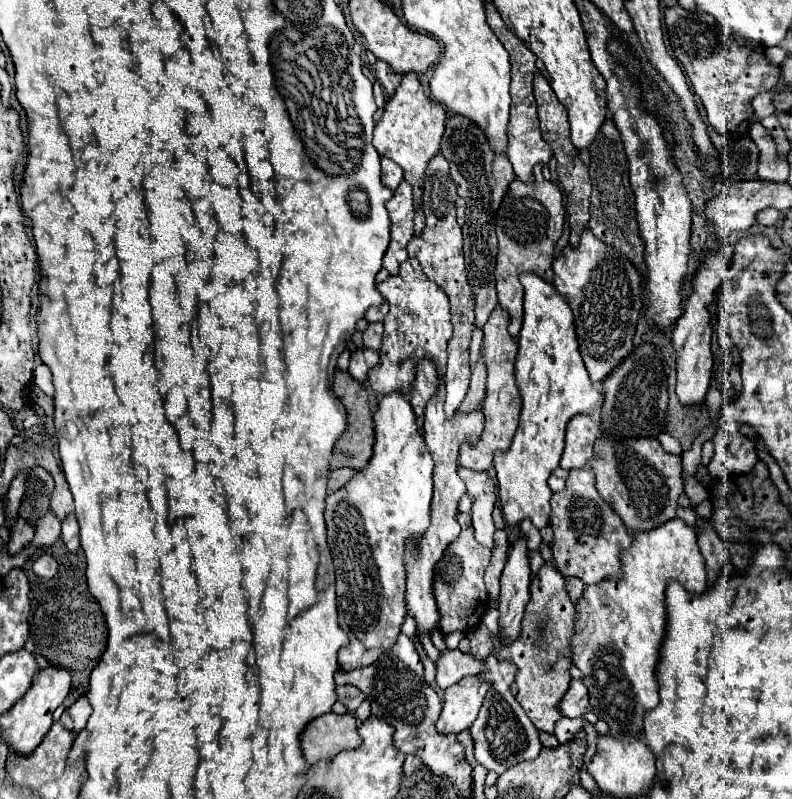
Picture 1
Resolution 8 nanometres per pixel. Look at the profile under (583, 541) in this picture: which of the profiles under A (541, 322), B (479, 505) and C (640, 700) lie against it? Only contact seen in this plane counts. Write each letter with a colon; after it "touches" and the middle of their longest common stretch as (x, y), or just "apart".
A: touches (550, 509)
B: apart
C: touches (621, 567)

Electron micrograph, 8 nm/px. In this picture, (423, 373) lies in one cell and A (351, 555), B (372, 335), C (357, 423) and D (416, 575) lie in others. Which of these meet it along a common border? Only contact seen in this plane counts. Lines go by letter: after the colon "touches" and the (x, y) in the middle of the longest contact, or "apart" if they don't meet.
A: touches (415, 415)
B: apart
C: apart
D: touches (426, 404)

